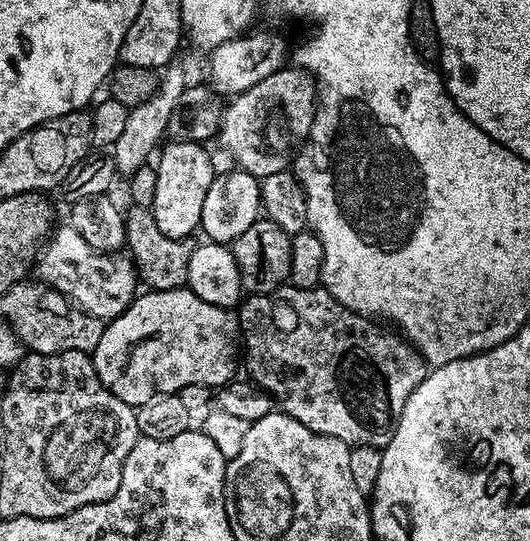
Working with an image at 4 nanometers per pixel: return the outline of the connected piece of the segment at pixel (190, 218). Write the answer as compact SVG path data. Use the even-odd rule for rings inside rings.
M171 140L162 145L158 153L157 161L154 165L157 174L157 194L153 198L150 209L155 216L157 227L161 229L161 234L169 238L182 240L190 237L191 231L198 229L201 225L201 206L205 206L205 194L209 194L209 186L214 182L217 169L211 165L211 156L206 152L202 143L193 140Z

